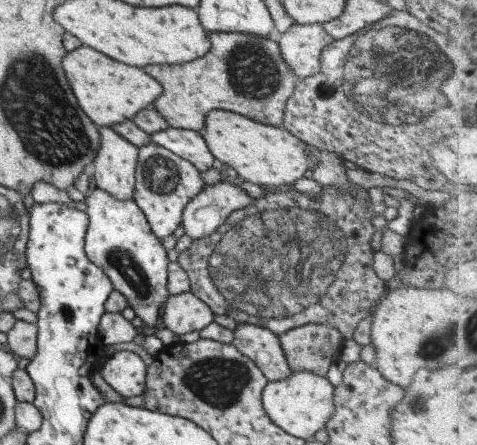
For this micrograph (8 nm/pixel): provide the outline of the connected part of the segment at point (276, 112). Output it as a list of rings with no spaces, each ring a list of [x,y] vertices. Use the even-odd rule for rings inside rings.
[[[207,32],[206,37],[210,42],[210,48],[202,58],[178,66],[150,64],[144,68],[144,72],[150,78],[162,84],[162,94],[152,104],[154,110],[166,120],[168,127],[200,132],[198,128],[204,126],[204,116],[210,110],[230,110],[254,122],[281,128],[284,106],[292,95],[296,79],[290,73],[288,64],[282,60],[278,44],[268,38],[258,38],[254,34],[240,32]]]

